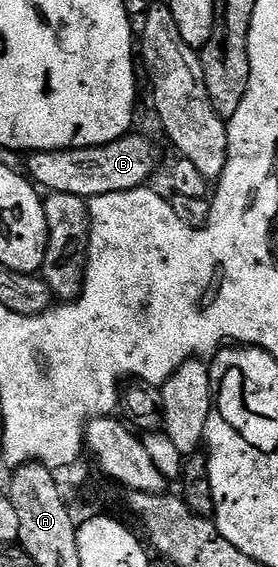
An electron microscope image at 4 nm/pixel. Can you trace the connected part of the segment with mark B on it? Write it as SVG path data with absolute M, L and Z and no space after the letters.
M127 134L91 148L69 148L59 152L35 152L29 157L25 171L39 189L47 193L76 194L83 198L100 194L116 194L143 187L158 164L154 144L142 136Z

